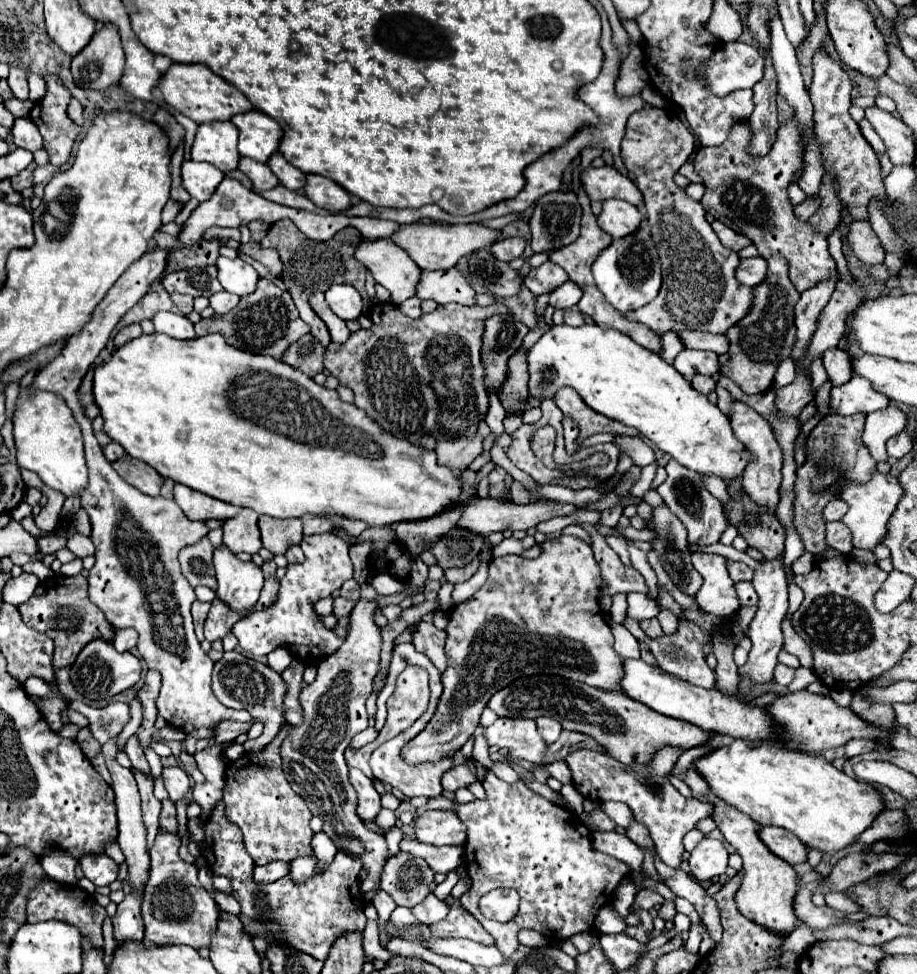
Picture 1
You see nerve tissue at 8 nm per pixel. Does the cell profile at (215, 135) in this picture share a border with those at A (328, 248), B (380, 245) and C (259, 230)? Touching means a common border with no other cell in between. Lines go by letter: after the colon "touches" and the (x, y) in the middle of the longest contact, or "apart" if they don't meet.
A: apart
B: apart
C: apart

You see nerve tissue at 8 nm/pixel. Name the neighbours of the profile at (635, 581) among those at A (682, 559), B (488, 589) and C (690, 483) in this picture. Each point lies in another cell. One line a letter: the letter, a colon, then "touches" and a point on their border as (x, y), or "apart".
A: apart
B: touches (599, 570)
C: apart

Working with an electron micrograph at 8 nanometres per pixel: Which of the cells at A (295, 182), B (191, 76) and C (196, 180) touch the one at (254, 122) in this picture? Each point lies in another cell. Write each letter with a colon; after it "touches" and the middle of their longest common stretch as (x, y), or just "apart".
A: touches (271, 156)
B: touches (241, 112)
C: apart

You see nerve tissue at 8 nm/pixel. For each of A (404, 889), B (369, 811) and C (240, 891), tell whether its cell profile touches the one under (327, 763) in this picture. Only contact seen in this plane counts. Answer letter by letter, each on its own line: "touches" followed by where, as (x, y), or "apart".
A: touches (382, 872)
B: touches (356, 795)
C: touches (352, 856)

